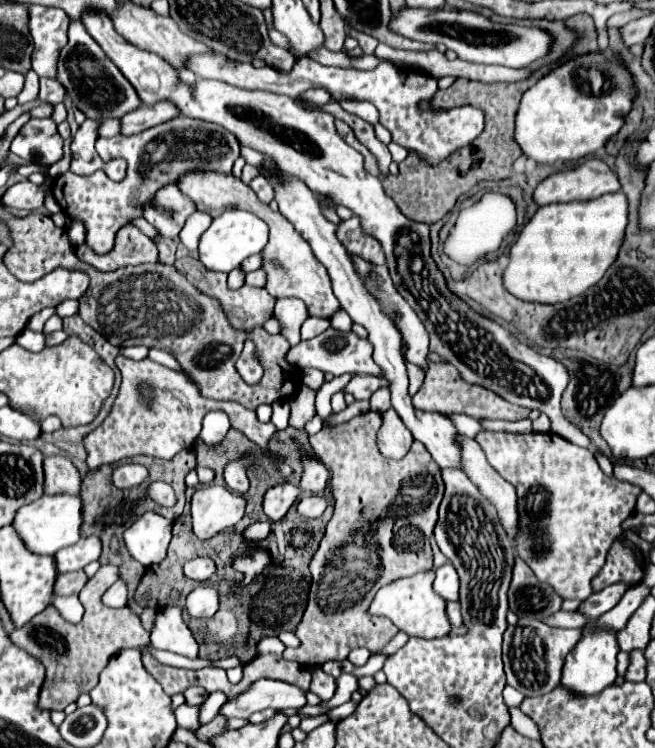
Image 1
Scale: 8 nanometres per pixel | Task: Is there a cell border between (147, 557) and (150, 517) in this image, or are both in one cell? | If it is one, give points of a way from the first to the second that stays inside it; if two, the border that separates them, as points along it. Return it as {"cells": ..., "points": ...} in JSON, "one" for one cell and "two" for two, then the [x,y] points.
{"cells":"one","points":[[154,537]]}

